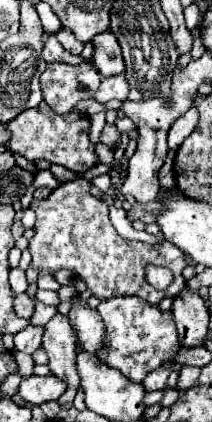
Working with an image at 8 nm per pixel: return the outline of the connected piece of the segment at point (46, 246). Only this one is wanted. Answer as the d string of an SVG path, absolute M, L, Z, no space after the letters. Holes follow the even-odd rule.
M74 180L62 182L58 188L50 192L44 200L34 200L30 208L36 212L34 236L28 242L28 250L32 254L32 266L40 272L54 276L58 270L66 268L74 272L74 276L82 278L98 300L114 298L114 296L140 296L148 304L158 304L166 294L170 298L176 296L182 288L186 288L186 280L182 270L188 264L186 254L176 248L172 242L162 242L160 246L150 246L146 242L130 242L122 238L108 216L108 206L90 194L90 180ZM146 266L166 266L174 272L176 282L170 284L168 292L154 290L146 282Z

